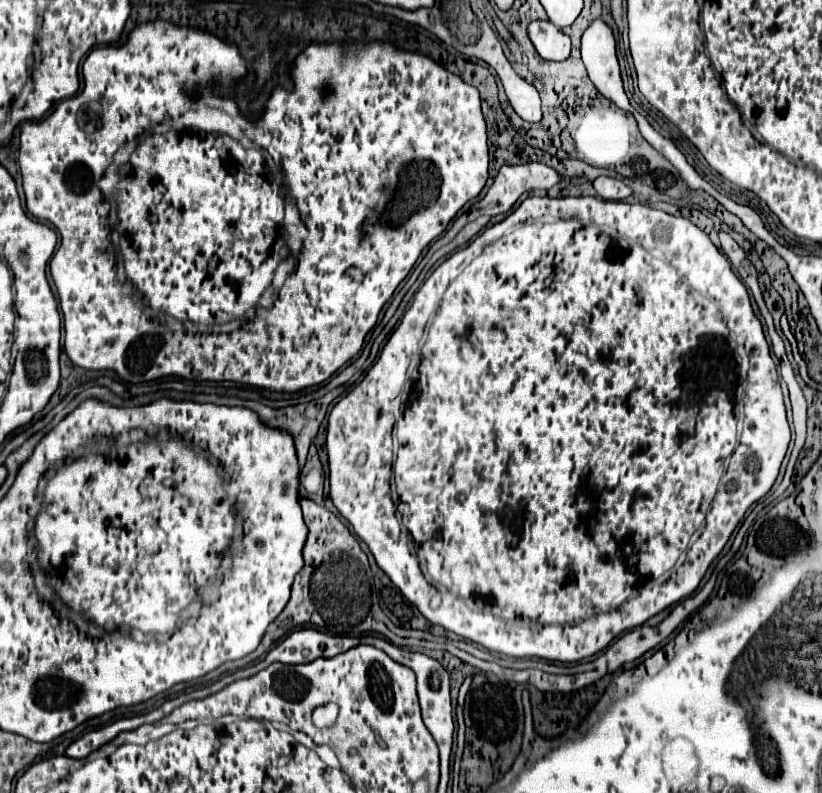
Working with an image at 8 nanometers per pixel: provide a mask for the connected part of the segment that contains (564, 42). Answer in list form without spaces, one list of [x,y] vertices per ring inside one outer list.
[[[533,20],[527,26],[527,34],[535,50],[539,52],[539,56],[545,60],[559,62],[559,60],[565,60],[571,52],[569,36],[547,20]]]

